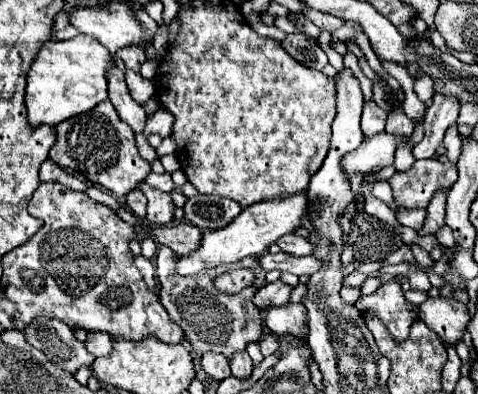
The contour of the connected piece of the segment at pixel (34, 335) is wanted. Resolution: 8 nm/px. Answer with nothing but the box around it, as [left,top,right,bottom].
[25,318,95,374]

